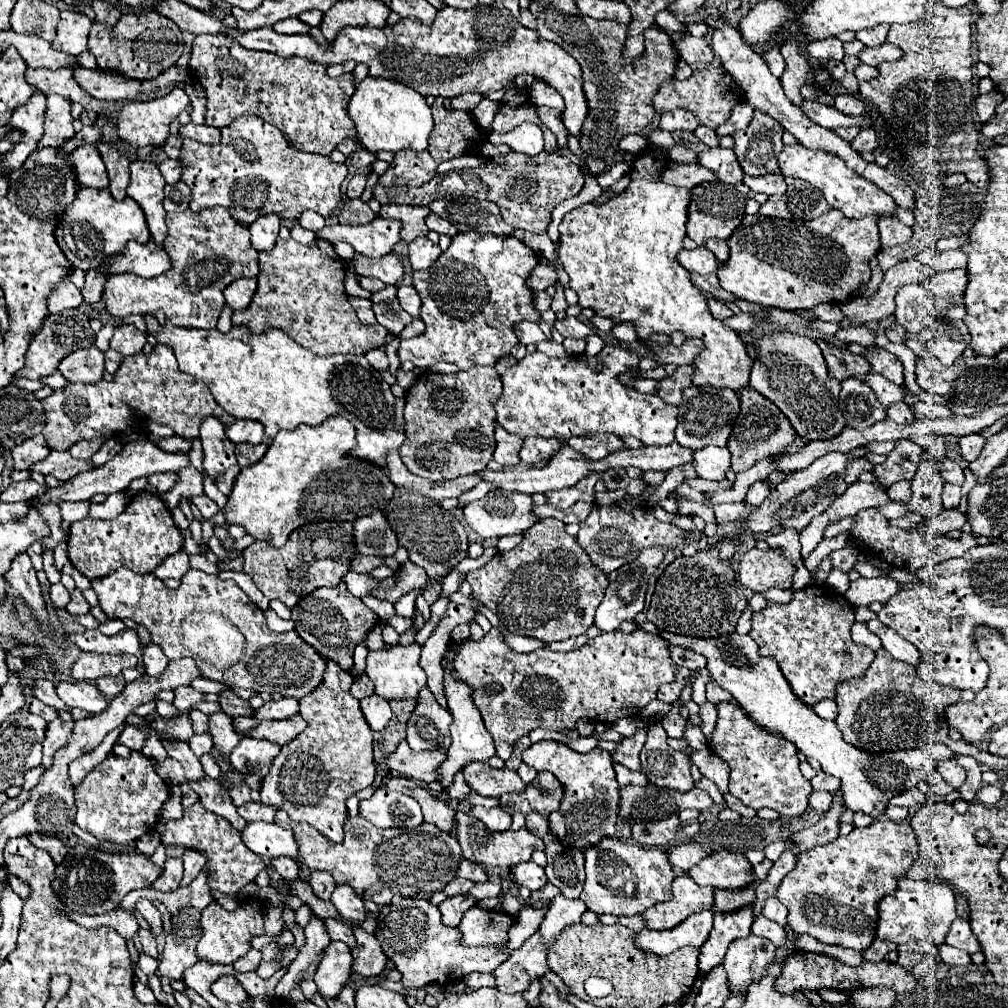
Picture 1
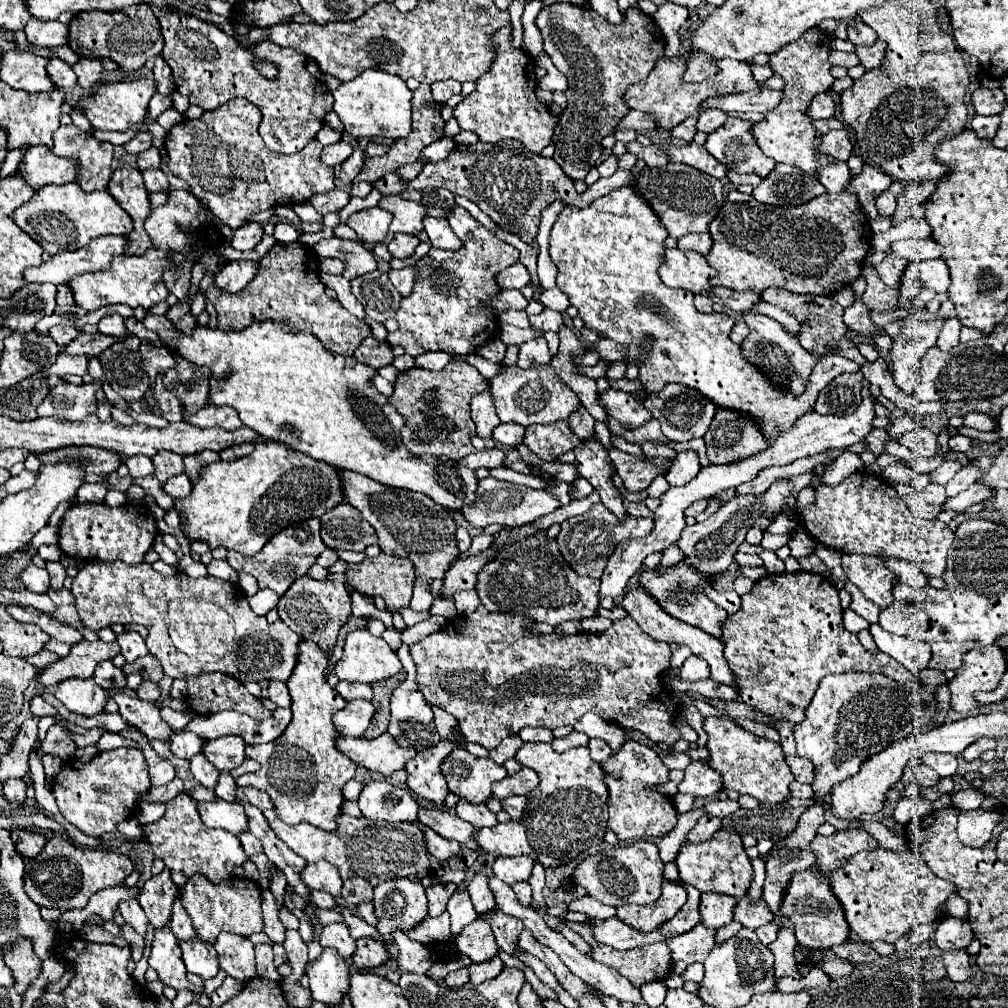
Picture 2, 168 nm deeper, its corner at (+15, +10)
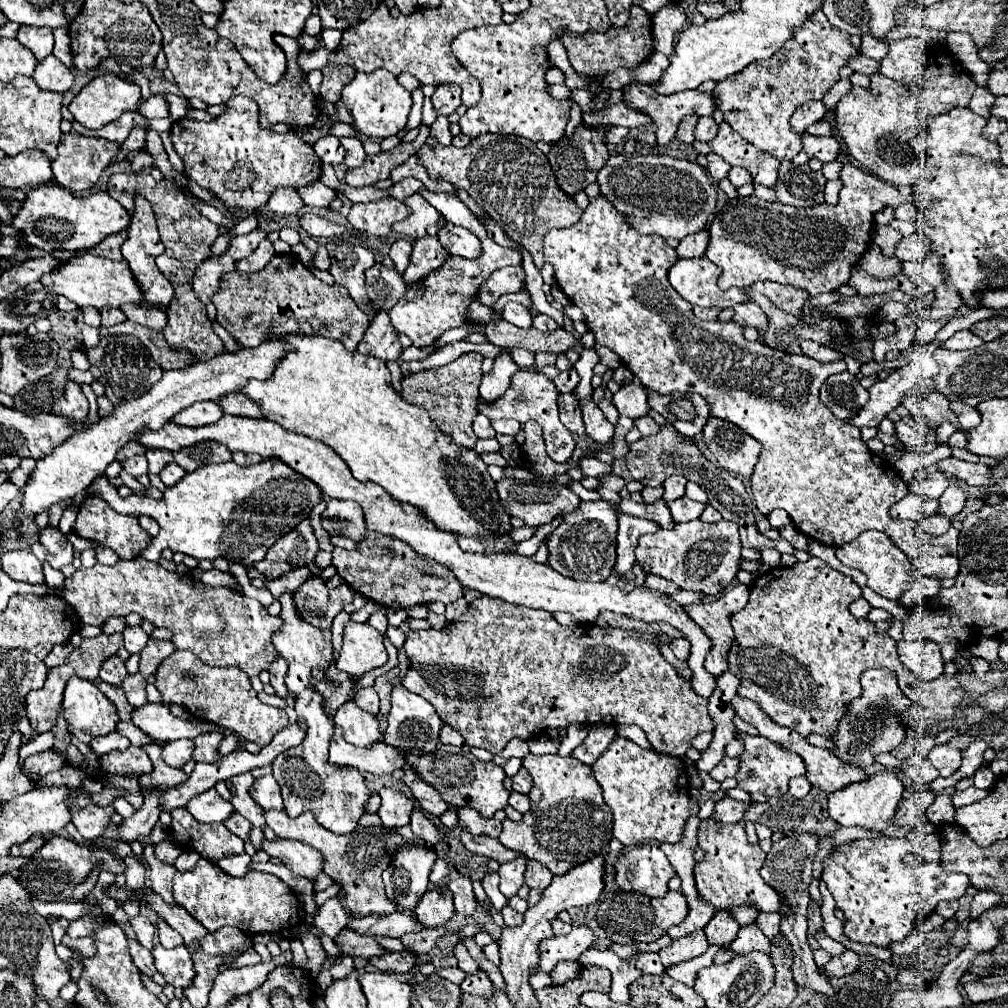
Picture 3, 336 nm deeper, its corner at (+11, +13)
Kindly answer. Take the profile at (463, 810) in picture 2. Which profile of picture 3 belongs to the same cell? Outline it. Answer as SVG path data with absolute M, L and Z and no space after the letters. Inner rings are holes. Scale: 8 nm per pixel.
M462 807L458 809L458 823L462 829L466 829L472 835L488 835L488 837L500 837L502 823L496 819L484 819L474 809Z

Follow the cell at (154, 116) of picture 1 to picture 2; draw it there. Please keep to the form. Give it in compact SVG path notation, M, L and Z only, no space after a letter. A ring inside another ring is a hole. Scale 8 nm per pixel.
M122 80L114 84L106 84L94 94L86 96L80 100L78 106L84 108L90 124L98 130L116 130L116 132L126 132L128 128L140 126L146 118L148 112L148 102L156 94L156 80Z

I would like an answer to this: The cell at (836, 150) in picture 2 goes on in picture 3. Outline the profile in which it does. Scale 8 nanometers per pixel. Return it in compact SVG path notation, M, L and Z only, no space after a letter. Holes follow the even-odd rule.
M804 133L802 135L802 151L808 157L816 157L822 163L830 163L836 159L840 145L834 137L814 137L814 135Z

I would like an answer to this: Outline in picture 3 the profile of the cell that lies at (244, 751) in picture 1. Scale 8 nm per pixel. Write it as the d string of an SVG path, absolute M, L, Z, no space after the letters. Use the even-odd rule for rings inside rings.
M218 731L200 733L200 735L194 739L192 759L194 759L194 761L204 761L204 763L214 763L214 761L218 761L216 749L218 749L220 741L222 741L222 733L218 733Z

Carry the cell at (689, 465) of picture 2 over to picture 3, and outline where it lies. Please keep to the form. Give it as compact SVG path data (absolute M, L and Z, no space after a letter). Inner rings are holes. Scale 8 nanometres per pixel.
M672 475L672 477L668 477L668 479L664 481L662 487L664 487L664 495L662 495L662 499L664 499L666 503L670 503L670 501L680 499L680 497L686 495L686 479L680 477L680 475Z

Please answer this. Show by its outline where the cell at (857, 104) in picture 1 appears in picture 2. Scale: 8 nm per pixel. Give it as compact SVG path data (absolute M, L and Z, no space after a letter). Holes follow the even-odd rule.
M828 92L816 94L814 100L812 100L812 104L810 104L810 116L814 120L818 120L818 118L832 118L834 114L836 114L836 102L834 102L834 98Z

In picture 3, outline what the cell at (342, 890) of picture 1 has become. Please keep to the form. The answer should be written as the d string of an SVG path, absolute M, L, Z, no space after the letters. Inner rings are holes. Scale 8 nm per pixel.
M264 839L262 851L266 851L270 857L278 857L288 869L302 877L316 879L316 875L322 871L322 857L312 849L310 845L304 845L294 839Z

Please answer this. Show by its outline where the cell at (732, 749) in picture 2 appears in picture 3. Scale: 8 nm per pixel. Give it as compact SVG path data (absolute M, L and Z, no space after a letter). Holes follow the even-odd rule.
M736 733L736 735L744 741L744 747L746 747L744 753L740 755L740 759L742 759L740 771L736 773L738 787L744 789L746 793L762 793L766 797L780 797L788 791L788 781L792 777L806 775L806 763L798 753L794 753L778 743L772 743L760 735L758 737L752 737L746 733Z

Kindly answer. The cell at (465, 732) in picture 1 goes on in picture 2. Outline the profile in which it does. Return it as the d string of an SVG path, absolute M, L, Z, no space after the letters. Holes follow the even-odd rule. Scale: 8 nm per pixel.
M456 728L454 738L440 740L438 744L418 752L406 764L406 772L408 772L406 784L410 786L410 790L414 790L420 798L434 802L436 806L444 804L444 798L448 794L448 786L446 786L446 780L444 780L440 766L444 764L444 756L448 756L448 752L452 752L454 748L460 746L460 742L458 742L460 738L464 738L464 736L462 736L460 728Z

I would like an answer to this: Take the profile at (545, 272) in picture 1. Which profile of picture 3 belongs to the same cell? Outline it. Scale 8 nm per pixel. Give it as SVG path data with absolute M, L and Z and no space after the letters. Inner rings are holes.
M502 267L496 269L478 289L474 301L484 307L492 307L496 299L504 293L516 293L524 287L524 269L518 267Z

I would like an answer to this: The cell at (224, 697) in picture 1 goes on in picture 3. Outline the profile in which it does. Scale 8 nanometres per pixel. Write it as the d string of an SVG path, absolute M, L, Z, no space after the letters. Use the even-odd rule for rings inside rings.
M176 651L160 663L154 677L154 687L160 691L160 699L164 705L176 703L188 709L200 721L210 721L238 733L238 749L244 749L244 741L254 741L256 745L266 747L272 737L280 729L284 729L284 725L288 725L286 711L264 705L256 697L248 675L236 667L210 667L190 651ZM184 671L192 671L196 677L188 681L182 675Z

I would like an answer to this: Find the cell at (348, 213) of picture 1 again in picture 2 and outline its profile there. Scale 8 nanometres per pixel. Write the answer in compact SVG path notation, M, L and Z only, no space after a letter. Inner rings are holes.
M332 190L332 192L324 192L324 194L316 194L312 196L310 204L324 216L324 214L330 214L330 212L338 212L342 210L346 204L350 202L350 194L344 192L344 190Z

